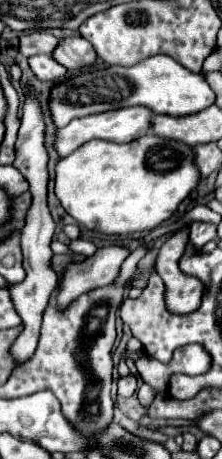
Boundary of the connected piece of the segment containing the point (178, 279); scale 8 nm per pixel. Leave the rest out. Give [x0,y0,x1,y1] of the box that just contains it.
[154,228,204,315]

